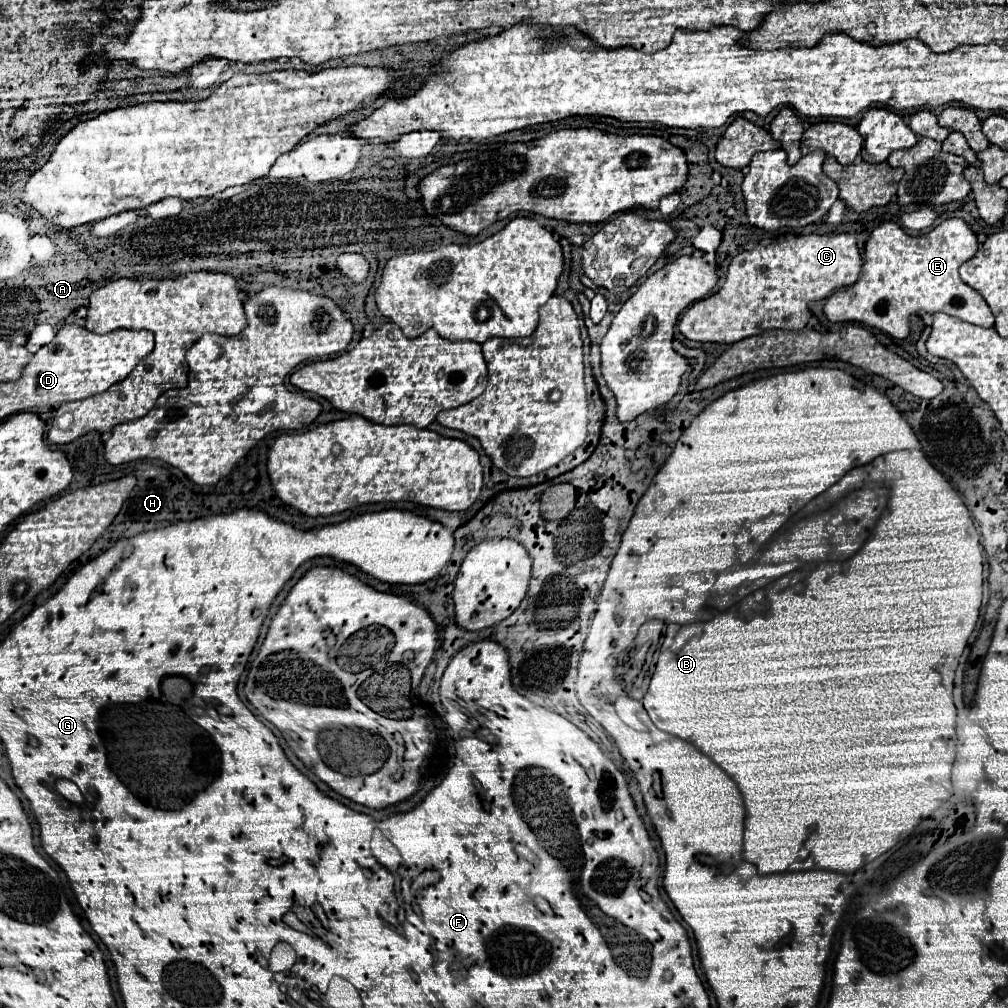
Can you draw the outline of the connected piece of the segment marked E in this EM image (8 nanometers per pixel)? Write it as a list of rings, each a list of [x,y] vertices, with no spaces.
[[[946,219],[940,225],[936,225],[932,231],[928,231],[924,235],[916,235],[916,237],[904,233],[892,221],[882,223],[880,227],[876,227],[870,233],[870,239],[864,245],[864,265],[862,265],[860,279],[854,285],[850,285],[846,289],[838,289],[830,297],[826,297],[824,313],[826,313],[828,321],[832,321],[832,323],[864,323],[864,325],[880,329],[896,339],[908,337],[908,331],[910,331],[908,317],[918,311],[926,311],[926,313],[942,311],[946,315],[958,317],[972,325],[994,327],[994,315],[988,309],[988,303],[982,299],[982,295],[978,291],[968,287],[958,275],[958,267],[964,261],[972,259],[976,255],[976,251],[978,251],[976,235],[962,219]]]

